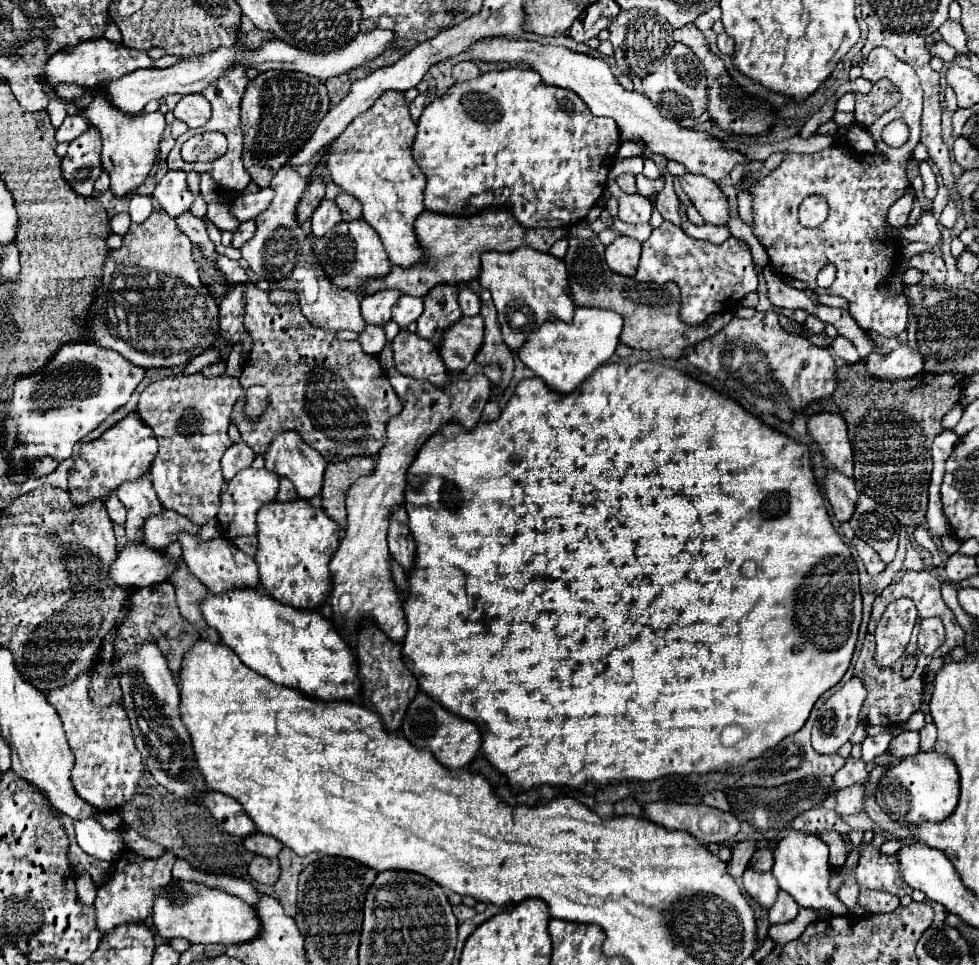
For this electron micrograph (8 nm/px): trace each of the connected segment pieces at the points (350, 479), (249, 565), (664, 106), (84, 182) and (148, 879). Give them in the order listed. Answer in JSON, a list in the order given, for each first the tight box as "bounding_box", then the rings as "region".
[{"bounding_box":[322,458,374,528],"region":[[[348,458],[338,464],[328,464],[322,490],[324,512],[346,528],[346,492],[360,478],[374,472],[374,458]]]},{"bounding_box":[178,532,260,594],"region":[[[180,532],[178,542],[182,544],[182,560],[186,562],[188,570],[204,584],[212,594],[224,594],[234,588],[260,588],[260,576],[258,576],[258,566],[252,556],[244,554],[238,550],[230,540],[226,538],[214,538],[210,542],[200,544],[198,536],[184,534]]]},{"bounding_box":[642,44,708,118],"region":[[[676,44],[668,58],[656,68],[656,72],[642,78],[642,90],[644,94],[654,102],[654,106],[660,110],[660,114],[668,118],[698,118],[708,108],[708,84],[706,84],[706,70],[696,58],[696,54],[684,46]]]},{"bounding_box":[62,126,102,198],"region":[[[90,126],[84,134],[70,142],[66,156],[62,158],[64,180],[76,194],[84,198],[92,196],[94,182],[102,174],[100,148],[102,148],[100,132],[94,126]]]},{"bounding_box":[94,850,176,934],"region":[[[166,850],[166,854],[158,860],[146,860],[138,856],[136,852],[126,852],[116,864],[114,864],[114,876],[108,884],[98,888],[94,908],[96,908],[96,920],[98,930],[102,934],[108,934],[116,926],[124,922],[144,922],[152,914],[152,904],[156,894],[172,880],[172,864],[176,862],[174,854]]]}]

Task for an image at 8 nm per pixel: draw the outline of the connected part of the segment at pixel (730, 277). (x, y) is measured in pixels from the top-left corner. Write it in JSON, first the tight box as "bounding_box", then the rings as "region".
{"bounding_box":[636,222,758,326],"region":[[[662,222],[660,228],[652,230],[650,238],[642,242],[642,256],[636,272],[640,282],[676,282],[680,288],[680,320],[690,326],[698,326],[710,314],[734,310],[742,298],[756,292],[758,274],[752,264],[750,250],[736,238],[714,246],[704,240],[690,238],[682,228],[672,222]]]}

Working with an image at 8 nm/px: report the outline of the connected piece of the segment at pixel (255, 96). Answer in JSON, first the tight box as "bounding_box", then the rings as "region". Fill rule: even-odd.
{"bounding_box":[242,72,330,188],"region":[[[262,72],[256,76],[242,98],[242,132],[244,132],[244,166],[260,188],[268,188],[276,172],[308,142],[320,120],[330,110],[330,96],[314,76],[300,72]]]}

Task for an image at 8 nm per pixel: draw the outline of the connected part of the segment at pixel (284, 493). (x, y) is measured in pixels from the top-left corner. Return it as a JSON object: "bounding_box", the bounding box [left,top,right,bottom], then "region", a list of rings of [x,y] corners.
{"bounding_box":[278,478,298,502],"region":[[[282,478],[282,480],[280,480],[278,500],[280,500],[280,502],[294,502],[294,500],[298,500],[296,490],[294,490],[294,486],[292,486],[292,482],[290,482],[288,478]]]}

